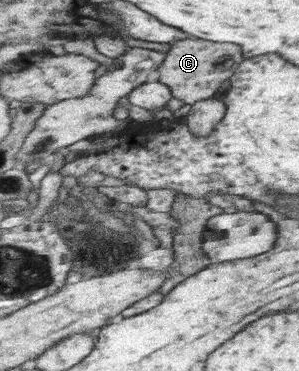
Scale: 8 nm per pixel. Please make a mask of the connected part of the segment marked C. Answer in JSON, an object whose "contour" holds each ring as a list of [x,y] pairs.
{"contour":[[[190,37],[171,44],[166,53],[164,62],[157,70],[159,81],[171,88],[174,98],[190,105],[219,96],[222,86],[226,86],[226,82],[230,82],[230,78],[234,78],[234,74],[238,74],[238,64],[244,60],[240,46],[222,46],[216,42],[194,40]]]}

